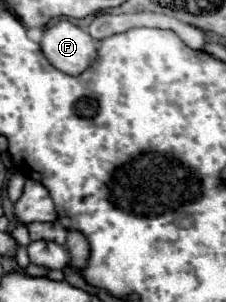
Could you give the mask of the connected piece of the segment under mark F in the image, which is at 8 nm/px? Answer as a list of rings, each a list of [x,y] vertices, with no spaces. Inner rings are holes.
[[[61,19],[47,27],[39,43],[49,63],[67,75],[83,73],[85,67],[89,67],[89,63],[97,57],[95,39],[69,19]]]

